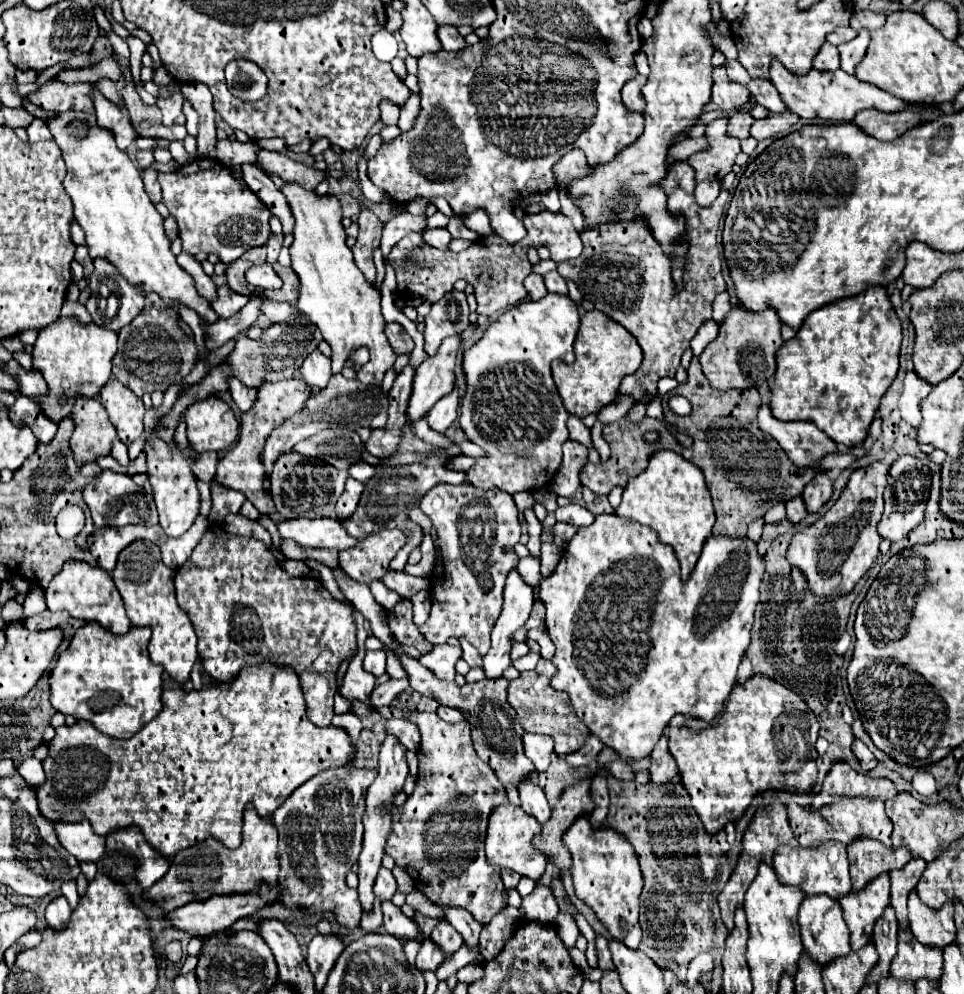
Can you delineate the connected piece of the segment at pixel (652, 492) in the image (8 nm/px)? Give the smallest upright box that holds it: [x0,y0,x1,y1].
[616,450,716,582]

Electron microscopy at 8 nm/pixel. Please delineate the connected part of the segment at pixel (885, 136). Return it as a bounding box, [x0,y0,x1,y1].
[852,106,924,142]

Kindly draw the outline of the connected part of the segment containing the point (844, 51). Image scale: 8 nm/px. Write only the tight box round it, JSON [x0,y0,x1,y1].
[838,30,868,74]

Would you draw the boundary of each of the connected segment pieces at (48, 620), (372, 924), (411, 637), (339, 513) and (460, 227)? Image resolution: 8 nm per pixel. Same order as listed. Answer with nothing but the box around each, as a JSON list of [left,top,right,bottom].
[[24,610,70,630],[360,898,383,933],[388,600,424,646],[336,478,364,520],[446,216,476,242]]

